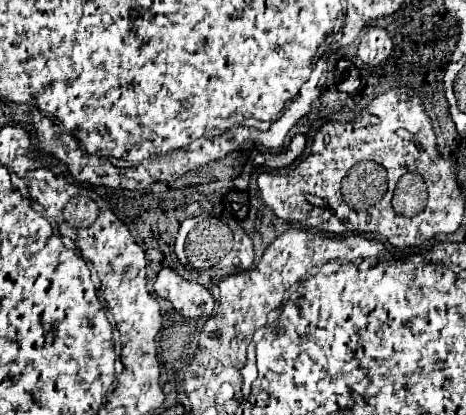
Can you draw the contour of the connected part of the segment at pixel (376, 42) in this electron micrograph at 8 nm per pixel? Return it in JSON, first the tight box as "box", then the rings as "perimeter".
{"box":[357,26,391,66],"perimeter":[[[369,26],[357,48],[357,58],[365,64],[377,66],[379,62],[387,60],[389,54],[391,54],[391,38],[387,30],[379,26]]]}

